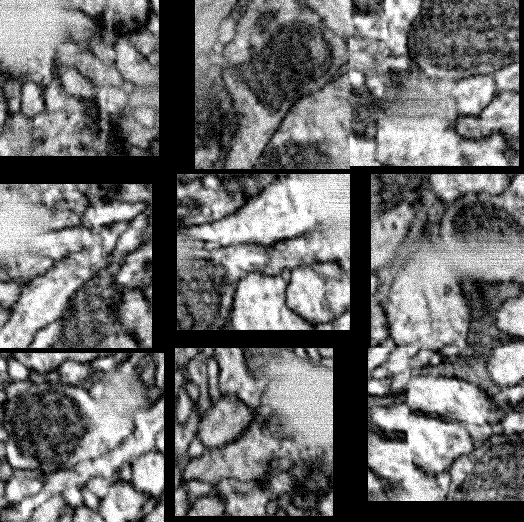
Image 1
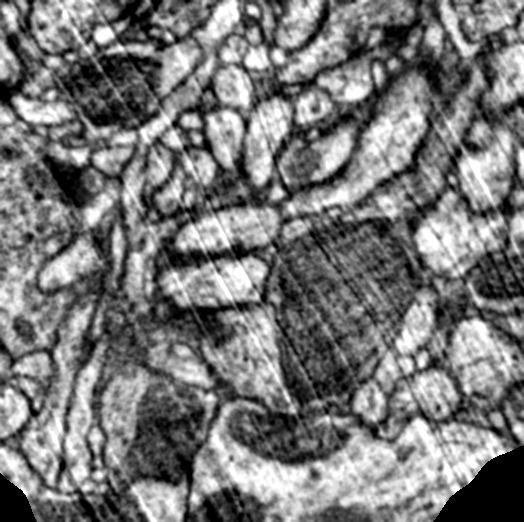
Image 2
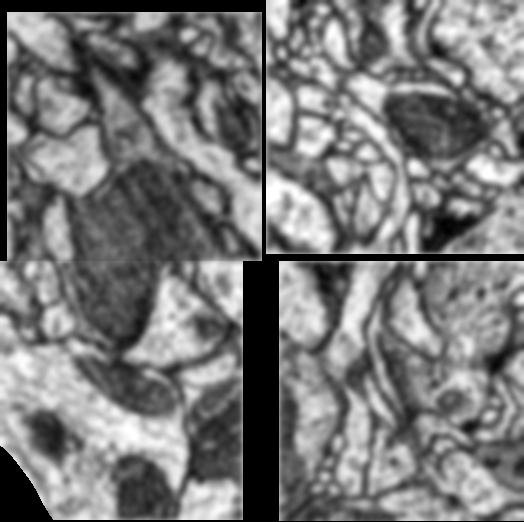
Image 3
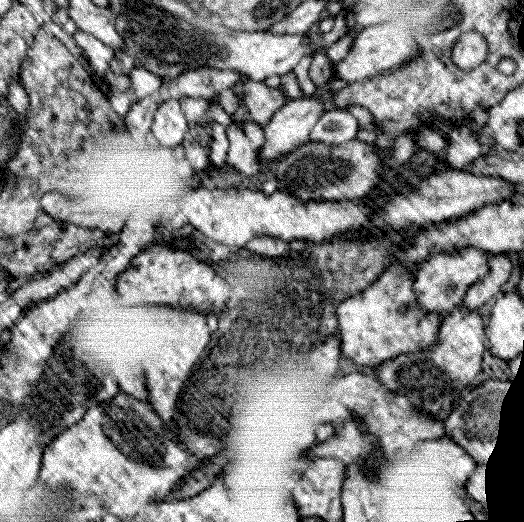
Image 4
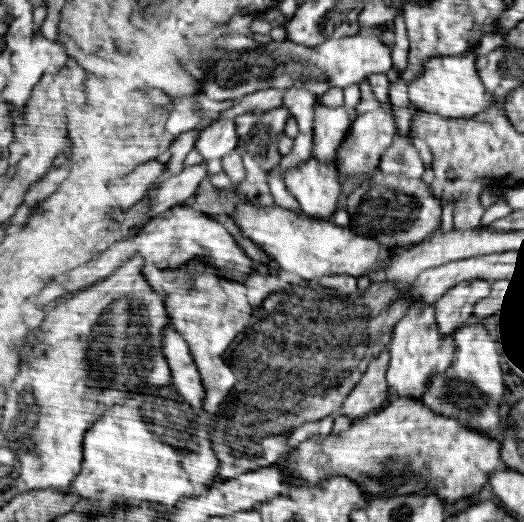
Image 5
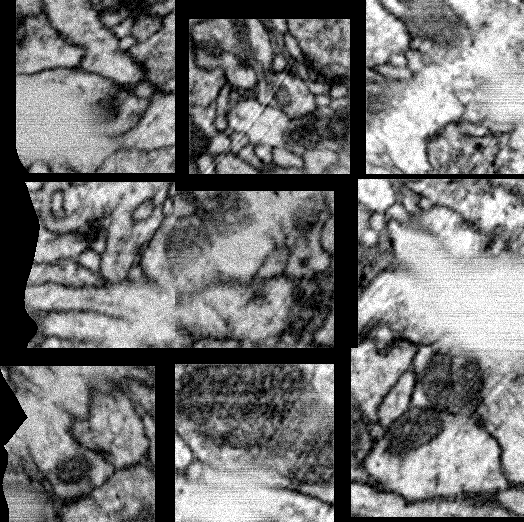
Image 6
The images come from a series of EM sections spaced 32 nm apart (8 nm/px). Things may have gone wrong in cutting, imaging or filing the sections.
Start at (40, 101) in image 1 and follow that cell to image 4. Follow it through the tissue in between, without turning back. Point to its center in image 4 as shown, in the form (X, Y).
(18, 100)

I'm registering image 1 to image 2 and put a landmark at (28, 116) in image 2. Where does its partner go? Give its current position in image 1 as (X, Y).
(124, 68)

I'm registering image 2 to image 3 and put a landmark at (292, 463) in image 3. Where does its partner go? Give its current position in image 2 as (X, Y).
(129, 466)

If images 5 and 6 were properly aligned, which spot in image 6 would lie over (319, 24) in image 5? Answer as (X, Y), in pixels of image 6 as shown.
(289, 94)

